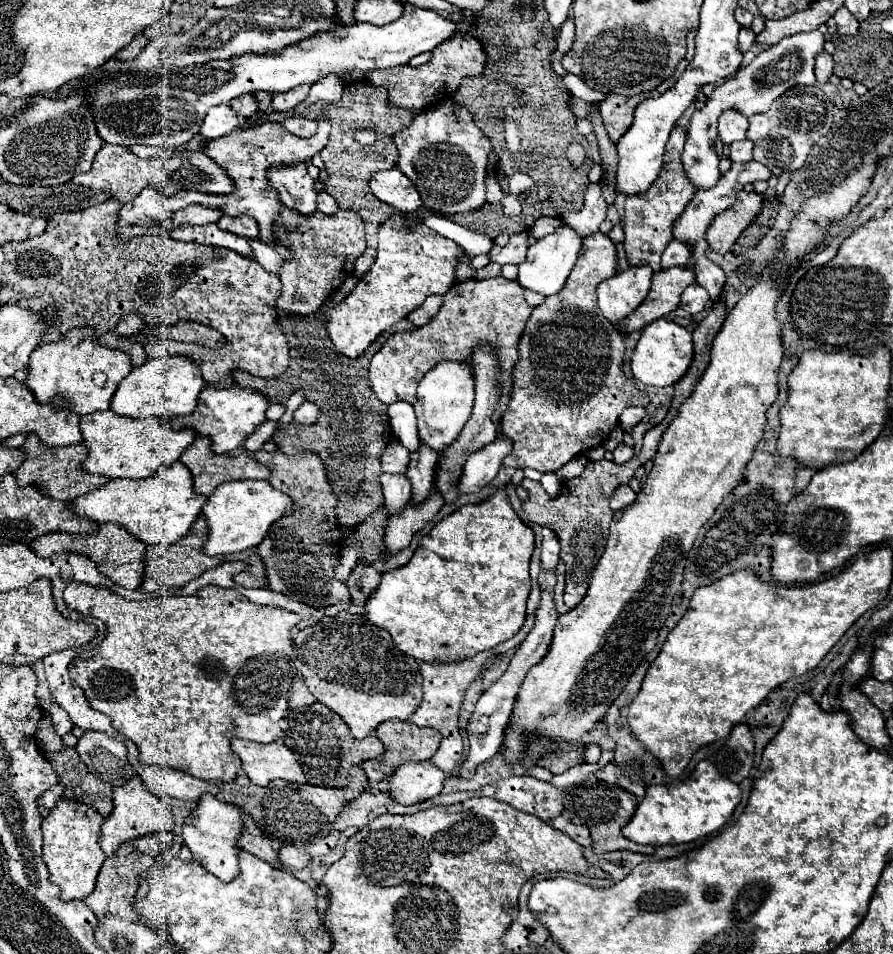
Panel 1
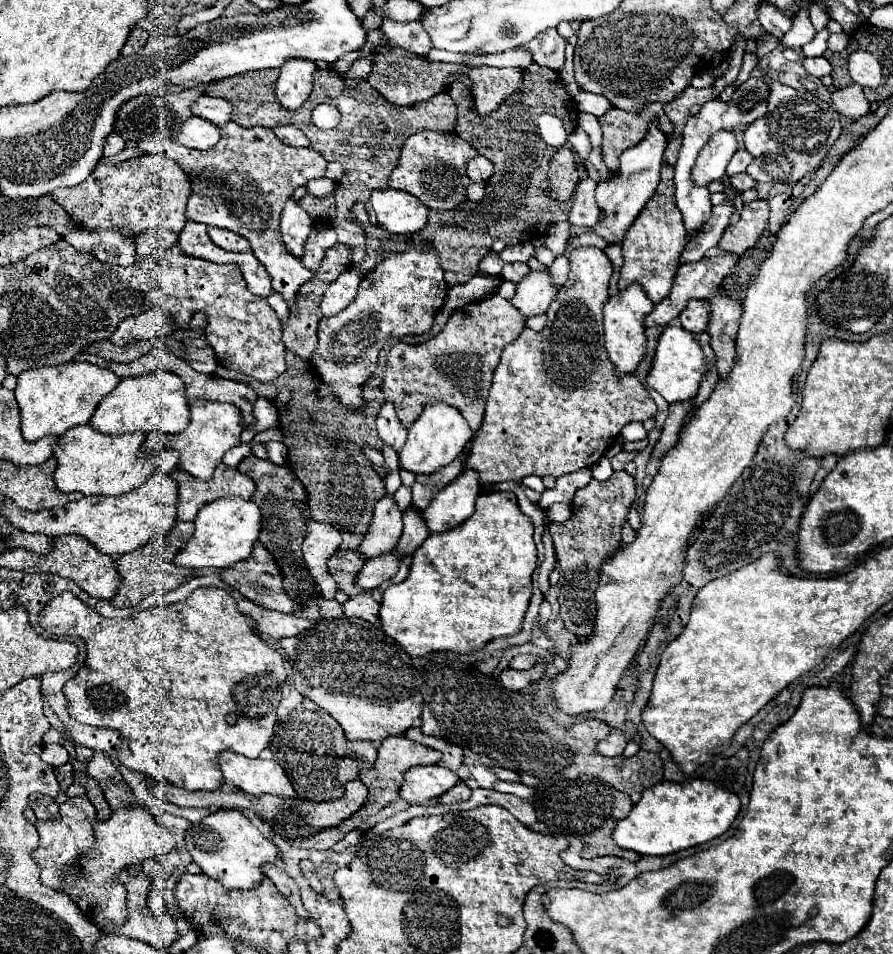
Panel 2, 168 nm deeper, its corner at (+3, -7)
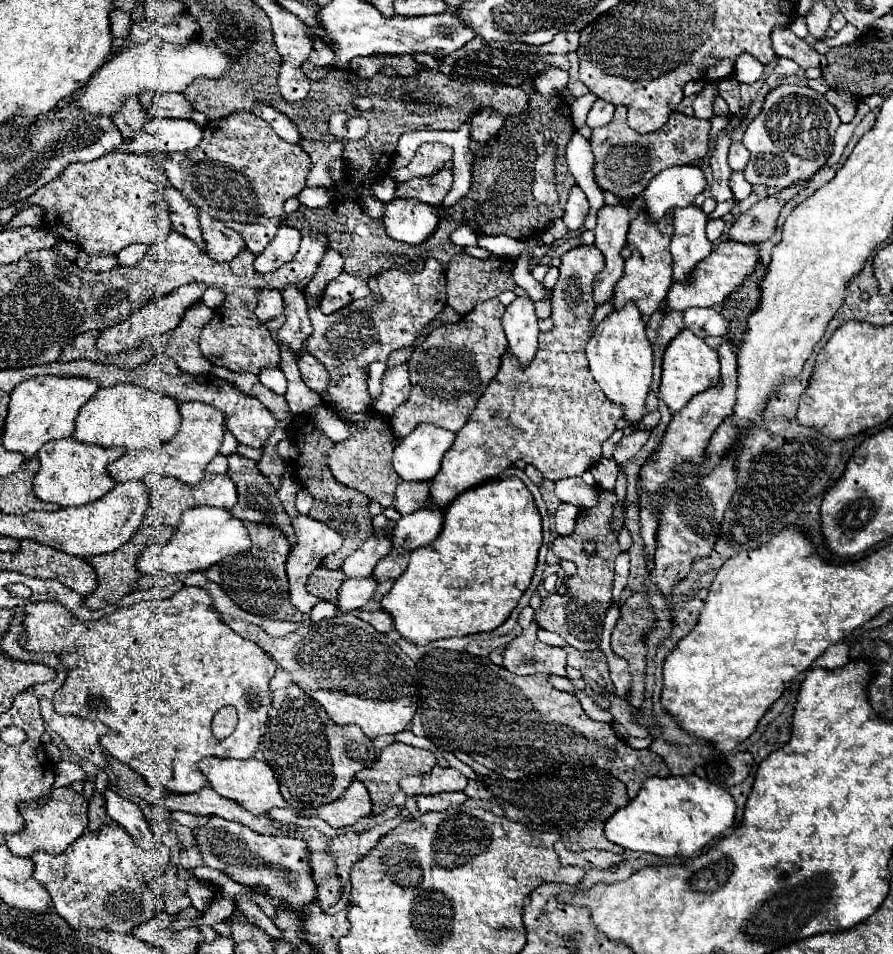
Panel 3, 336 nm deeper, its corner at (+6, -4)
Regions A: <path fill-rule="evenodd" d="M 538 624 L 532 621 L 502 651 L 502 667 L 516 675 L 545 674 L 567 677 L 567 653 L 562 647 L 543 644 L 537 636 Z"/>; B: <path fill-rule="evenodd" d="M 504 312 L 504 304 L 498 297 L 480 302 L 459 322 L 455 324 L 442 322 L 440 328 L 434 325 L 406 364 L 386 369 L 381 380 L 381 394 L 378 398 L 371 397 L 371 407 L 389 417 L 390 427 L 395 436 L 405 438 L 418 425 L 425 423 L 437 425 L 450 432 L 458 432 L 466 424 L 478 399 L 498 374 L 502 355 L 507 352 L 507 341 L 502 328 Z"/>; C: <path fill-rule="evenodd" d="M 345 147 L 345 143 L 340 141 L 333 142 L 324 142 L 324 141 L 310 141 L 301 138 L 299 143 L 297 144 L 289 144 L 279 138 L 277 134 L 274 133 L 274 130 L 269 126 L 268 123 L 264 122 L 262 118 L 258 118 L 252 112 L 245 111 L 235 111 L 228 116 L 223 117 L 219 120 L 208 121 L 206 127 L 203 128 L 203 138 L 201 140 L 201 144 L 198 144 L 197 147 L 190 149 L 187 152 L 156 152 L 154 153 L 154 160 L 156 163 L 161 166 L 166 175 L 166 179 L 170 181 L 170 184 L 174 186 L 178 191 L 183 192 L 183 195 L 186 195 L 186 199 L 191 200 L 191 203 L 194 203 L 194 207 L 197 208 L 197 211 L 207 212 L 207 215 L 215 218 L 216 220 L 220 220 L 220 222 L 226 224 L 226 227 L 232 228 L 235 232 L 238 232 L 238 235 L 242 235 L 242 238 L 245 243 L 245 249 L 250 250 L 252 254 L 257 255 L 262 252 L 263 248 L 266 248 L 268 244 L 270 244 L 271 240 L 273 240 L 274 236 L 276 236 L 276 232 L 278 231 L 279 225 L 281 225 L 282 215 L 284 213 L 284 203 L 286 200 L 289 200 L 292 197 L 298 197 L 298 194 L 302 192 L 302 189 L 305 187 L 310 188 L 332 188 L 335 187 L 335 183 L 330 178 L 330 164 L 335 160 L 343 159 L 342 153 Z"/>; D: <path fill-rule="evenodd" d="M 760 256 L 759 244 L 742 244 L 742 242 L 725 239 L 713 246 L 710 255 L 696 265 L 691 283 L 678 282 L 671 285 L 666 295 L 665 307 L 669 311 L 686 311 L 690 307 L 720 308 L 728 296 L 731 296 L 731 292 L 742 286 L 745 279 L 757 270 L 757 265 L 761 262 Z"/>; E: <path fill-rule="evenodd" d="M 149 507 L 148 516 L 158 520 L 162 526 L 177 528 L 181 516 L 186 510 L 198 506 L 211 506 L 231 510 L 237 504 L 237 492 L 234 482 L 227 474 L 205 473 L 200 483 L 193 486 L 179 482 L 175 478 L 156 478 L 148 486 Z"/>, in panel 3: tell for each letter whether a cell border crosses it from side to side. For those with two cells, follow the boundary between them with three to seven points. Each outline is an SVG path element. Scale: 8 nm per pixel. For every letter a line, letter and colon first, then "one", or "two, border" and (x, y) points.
A: one
B: two, border (407, 363), (410, 393), (407, 400), (390, 417)
C: two, border (299, 143), (310, 162), (305, 176), (305, 186)
D: one
E: one

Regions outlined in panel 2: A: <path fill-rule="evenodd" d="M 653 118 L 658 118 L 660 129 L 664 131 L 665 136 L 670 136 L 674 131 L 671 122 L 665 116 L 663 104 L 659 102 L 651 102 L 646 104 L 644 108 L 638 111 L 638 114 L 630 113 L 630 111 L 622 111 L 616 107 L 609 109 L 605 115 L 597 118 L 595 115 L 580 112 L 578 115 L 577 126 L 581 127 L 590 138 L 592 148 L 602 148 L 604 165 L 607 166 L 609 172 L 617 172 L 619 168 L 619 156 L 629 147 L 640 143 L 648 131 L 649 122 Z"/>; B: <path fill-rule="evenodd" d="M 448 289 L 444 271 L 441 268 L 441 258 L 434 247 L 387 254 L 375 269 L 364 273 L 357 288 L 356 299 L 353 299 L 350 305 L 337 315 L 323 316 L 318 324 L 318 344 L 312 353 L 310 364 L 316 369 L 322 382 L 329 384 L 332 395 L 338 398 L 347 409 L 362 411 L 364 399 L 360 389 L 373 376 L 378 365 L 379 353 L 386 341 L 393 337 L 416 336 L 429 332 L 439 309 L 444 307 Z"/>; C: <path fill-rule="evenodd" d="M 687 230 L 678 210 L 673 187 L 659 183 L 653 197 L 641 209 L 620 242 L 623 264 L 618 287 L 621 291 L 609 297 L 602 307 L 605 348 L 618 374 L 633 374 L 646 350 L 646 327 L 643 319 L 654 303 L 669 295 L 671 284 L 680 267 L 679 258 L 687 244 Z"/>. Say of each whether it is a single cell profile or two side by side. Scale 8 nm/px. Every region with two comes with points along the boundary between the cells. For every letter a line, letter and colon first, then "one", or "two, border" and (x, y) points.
A: two, border (598, 118), (601, 133), (602, 147)
B: one
C: two, border (621, 290), (635, 281), (642, 287), (653, 304)

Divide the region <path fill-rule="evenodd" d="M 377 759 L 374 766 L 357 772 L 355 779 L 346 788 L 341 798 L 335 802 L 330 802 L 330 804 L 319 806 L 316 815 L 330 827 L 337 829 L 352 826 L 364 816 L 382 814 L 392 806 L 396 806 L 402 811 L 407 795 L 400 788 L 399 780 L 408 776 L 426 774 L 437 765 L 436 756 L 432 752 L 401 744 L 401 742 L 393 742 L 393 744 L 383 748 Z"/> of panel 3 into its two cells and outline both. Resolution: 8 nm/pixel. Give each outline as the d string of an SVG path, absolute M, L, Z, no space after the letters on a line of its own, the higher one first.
M393 742L393 744L383 748L377 759L374 766L369 769L363 769L355 775L355 779L362 782L368 789L373 804L372 815L382 814L387 808L392 808L392 806L396 806L402 811L407 795L400 788L399 780L408 776L426 774L431 772L437 765L436 756L432 752L401 744L401 742Z
M353 779L341 798L319 806L316 815L332 828L346 828L356 824L360 818L370 815L372 808L368 789L362 782Z

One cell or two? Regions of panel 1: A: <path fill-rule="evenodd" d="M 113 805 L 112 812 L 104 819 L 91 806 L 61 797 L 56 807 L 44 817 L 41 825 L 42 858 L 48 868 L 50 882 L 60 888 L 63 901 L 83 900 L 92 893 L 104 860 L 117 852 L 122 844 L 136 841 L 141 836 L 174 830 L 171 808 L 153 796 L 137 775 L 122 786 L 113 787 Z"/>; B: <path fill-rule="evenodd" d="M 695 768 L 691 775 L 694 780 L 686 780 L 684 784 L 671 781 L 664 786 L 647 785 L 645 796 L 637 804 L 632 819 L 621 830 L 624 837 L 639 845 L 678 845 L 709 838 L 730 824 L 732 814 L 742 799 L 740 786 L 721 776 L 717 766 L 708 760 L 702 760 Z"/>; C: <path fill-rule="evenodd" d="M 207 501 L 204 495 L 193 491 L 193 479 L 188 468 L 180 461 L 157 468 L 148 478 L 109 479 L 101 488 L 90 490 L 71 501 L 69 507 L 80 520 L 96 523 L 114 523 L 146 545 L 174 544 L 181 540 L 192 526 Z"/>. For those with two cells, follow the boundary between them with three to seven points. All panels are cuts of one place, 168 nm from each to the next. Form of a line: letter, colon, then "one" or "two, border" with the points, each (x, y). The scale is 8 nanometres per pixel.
A: two, border (105, 819), (101, 824), (100, 837), (98, 839), (105, 857)
B: one
C: one

